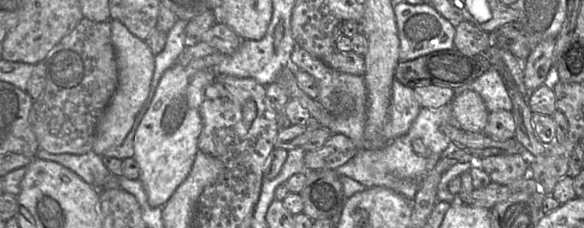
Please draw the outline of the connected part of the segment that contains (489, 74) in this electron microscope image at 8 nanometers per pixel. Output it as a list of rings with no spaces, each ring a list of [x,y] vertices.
[[[491,66],[480,77],[469,84],[455,88],[455,94],[472,90],[480,95],[489,112],[498,109],[512,110],[512,101],[505,80],[496,67]]]

